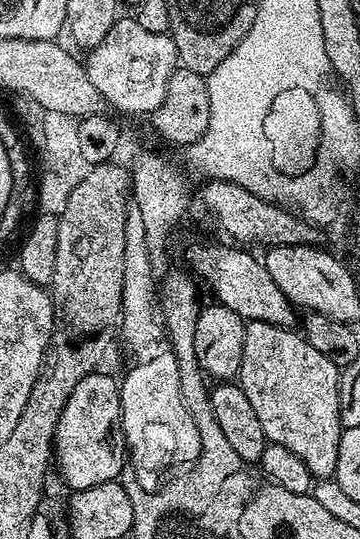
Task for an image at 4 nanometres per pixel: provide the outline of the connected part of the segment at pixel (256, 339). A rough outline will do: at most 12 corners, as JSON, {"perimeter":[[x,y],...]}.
{"perimeter":[[247,323],[237,385],[268,443],[334,478],[341,370]]}

